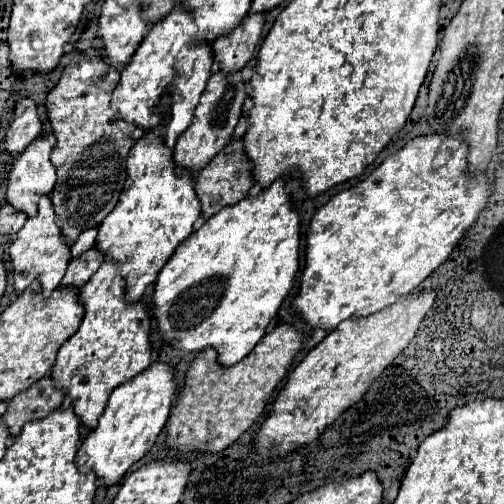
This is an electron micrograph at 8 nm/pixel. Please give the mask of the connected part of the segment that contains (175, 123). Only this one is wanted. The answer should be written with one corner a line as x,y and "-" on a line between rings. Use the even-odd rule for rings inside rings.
183,6
173,8
173,12
165,20
161,20
151,28
143,44
133,54
131,64
121,72
121,80
111,96
111,108
119,112
125,122
133,122
143,132
155,134
157,140
161,140
169,148
173,148
175,140
189,128
195,106
199,104
199,96
203,94
213,70
213,50
209,44
195,46
193,44
195,34
197,34
197,26
193,22
191,12
187,12

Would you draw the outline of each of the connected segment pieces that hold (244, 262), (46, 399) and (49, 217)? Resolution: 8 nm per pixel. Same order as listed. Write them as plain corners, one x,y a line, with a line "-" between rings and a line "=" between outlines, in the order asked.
275,180
267,190
259,192
255,198
243,198
241,202
237,202
233,206
225,206
219,214
205,220
205,224
197,232
193,232
177,248
177,252
171,256
171,260
163,266
163,270
159,272
159,278
155,282
155,294
153,294
153,316
155,316
157,326
159,326
159,336
161,336
161,340
165,336
167,340
171,340
167,344
171,344
177,350
185,350
185,352
201,352
205,348
215,348
217,350
217,362
223,364
223,366
233,366
235,362
245,358
255,348
255,344
263,338
267,326
277,316
277,310
279,310
283,298
293,288
293,280
295,280
297,270
299,270
299,216
297,216
293,204
291,204
291,200
285,192
285,182
=
41,378
35,382
27,392
17,394
11,402
7,412
1,416
3,424
7,426
9,436
19,436
23,426
33,420
41,420
57,410
63,402
63,392
57,390
51,378
=
41,196
39,200
39,214
25,222
25,226
13,236
9,256
13,262
13,290
15,294
21,294
33,280
41,282
43,296
49,298
51,292
61,284
61,278
67,270
67,264
71,260
69,246
63,240
61,230
55,224
55,212
49,196

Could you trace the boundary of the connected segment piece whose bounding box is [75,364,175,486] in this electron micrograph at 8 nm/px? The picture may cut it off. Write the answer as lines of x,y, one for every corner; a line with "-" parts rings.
153,364
133,380
117,386
103,416
99,418
99,426
89,432
75,456
77,470
83,474
93,472
99,480
103,480
105,486
117,484
127,474
127,470
153,448
159,432
169,418
173,400
175,380
173,370
167,364

